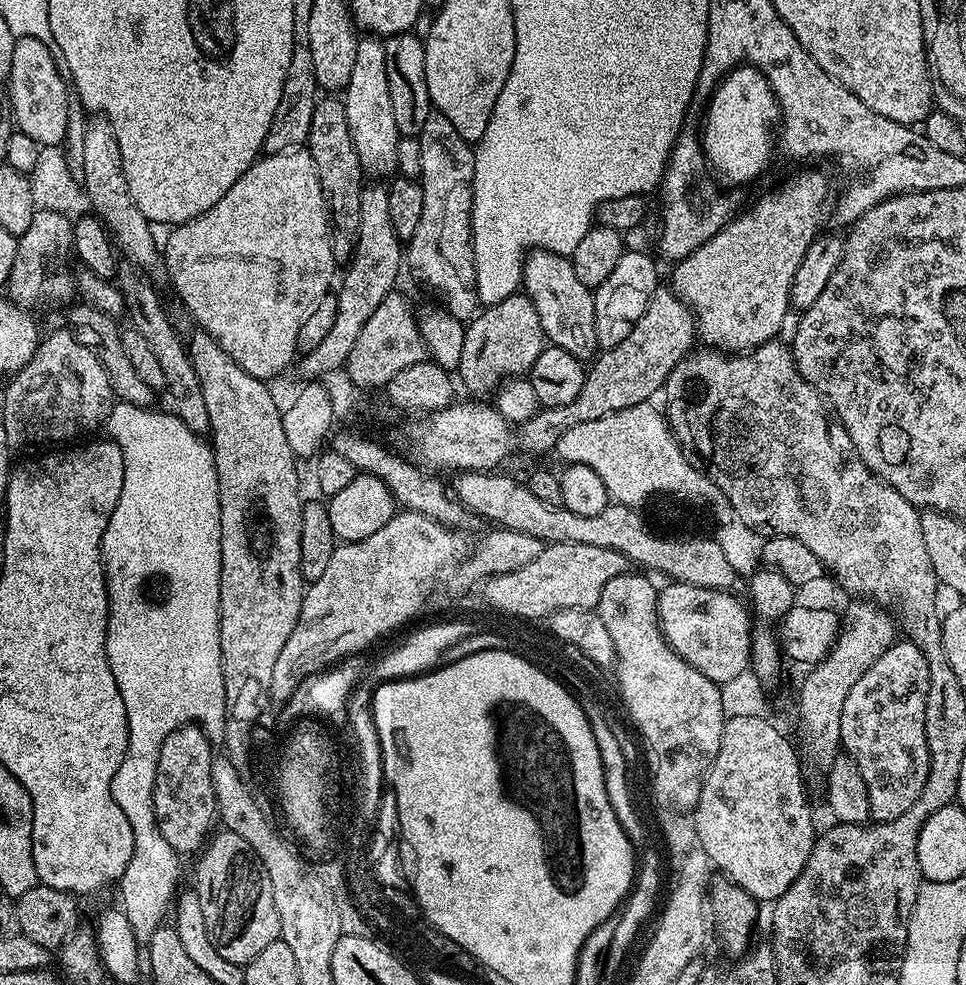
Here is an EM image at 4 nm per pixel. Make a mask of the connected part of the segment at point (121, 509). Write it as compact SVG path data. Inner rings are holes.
M119 402L113 403L110 414L106 421L106 429L108 428L107 435L119 446L122 450L122 458L124 459L124 481L122 482L122 494L118 498L118 506L114 506L114 514L110 514L110 522L106 526L104 531L104 537L100 543L100 555L104 561L104 579L108 582L108 629L106 630L106 658L110 662L110 670L114 674L114 682L118 682L118 690L122 694L122 702L126 706L126 722L128 723L128 749L126 754L122 758L122 766L118 766L117 772L114 773L112 779L112 793L114 794L114 802L118 802L118 807L121 808L122 814L126 814L127 820L130 822L130 830L134 830L134 854L130 858L130 862L126 866L126 870L120 875L118 881L118 889L120 888L120 901L118 901L119 907L126 914L126 918L130 922L130 930L134 930L134 938L136 943L144 946L147 945L149 938L151 938L154 930L160 928L164 923L164 911L169 911L170 905L173 903L174 897L177 895L178 887L176 888L176 882L180 878L180 860L182 860L181 853L174 850L174 846L170 846L170 842L166 842L166 838L162 838L162 830L158 830L158 822L156 821L156 815L154 814L154 782L156 781L156 775L158 774L158 754L162 750L162 742L166 742L166 738L174 730L183 728L186 724L195 724L204 729L204 732L208 735L209 740L213 742L223 741L228 734L228 711L226 710L226 686L224 685L224 675L222 674L222 650L220 649L220 575L222 574L222 526L220 525L220 507L218 506L218 478L216 477L216 464L212 460L211 447L201 437L197 436L195 432L189 430L180 419L176 417L171 411L168 412L156 412L155 407L143 408L142 406L134 406L133 404L121 404ZM151 580L164 580L164 597L161 600L151 600L150 597L144 596L144 587L147 586Z

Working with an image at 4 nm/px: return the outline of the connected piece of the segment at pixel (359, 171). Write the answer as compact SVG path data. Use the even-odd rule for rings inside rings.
M328 94L317 99L314 118L310 126L308 152L314 158L314 166L318 174L318 182L324 191L324 208L328 211L328 233L330 234L330 250L334 254L337 265L347 265L352 259L352 252L358 242L358 214L362 210L360 191L366 183L366 173L360 164L358 150L354 150L354 142L350 138L350 126L346 122L346 110L343 99Z

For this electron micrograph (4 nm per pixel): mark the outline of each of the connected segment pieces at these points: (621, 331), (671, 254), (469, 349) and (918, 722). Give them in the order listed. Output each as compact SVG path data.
M625 251L622 258L618 258L618 266L610 273L610 278L602 282L596 289L596 342L601 349L613 348L634 330L638 318L648 305L648 297L658 287L656 281L656 264L651 260L648 252Z
M681 131L677 137L676 144L668 155L668 165L658 189L660 200L664 203L664 221L660 224L660 252L669 262L690 255L695 248L725 228L734 215L731 198L719 196L708 181L710 172L706 167L701 137L688 131Z
M517 294L487 305L467 321L458 375L470 391L491 393L505 378L531 373L545 347L546 337L534 302L526 294Z
M900 638L897 639L895 644L891 644L886 650L886 654L882 654L882 658L878 658L878 662L874 662L874 666L870 666L870 670L866 670L866 674L862 674L862 678L858 678L858 682L854 682L854 686L842 706L842 734L840 735L840 742L843 751L858 766L858 770L862 770L862 782L866 782L866 794L870 794L870 810L872 811L873 821L893 820L898 818L898 814L906 814L906 810L910 810L910 806L914 806L914 798L918 798L918 794L922 794L922 786L926 786L926 774L930 766L930 754L926 750L926 726L924 725L927 689L928 663L922 654L922 650L917 644L913 644L911 640Z

